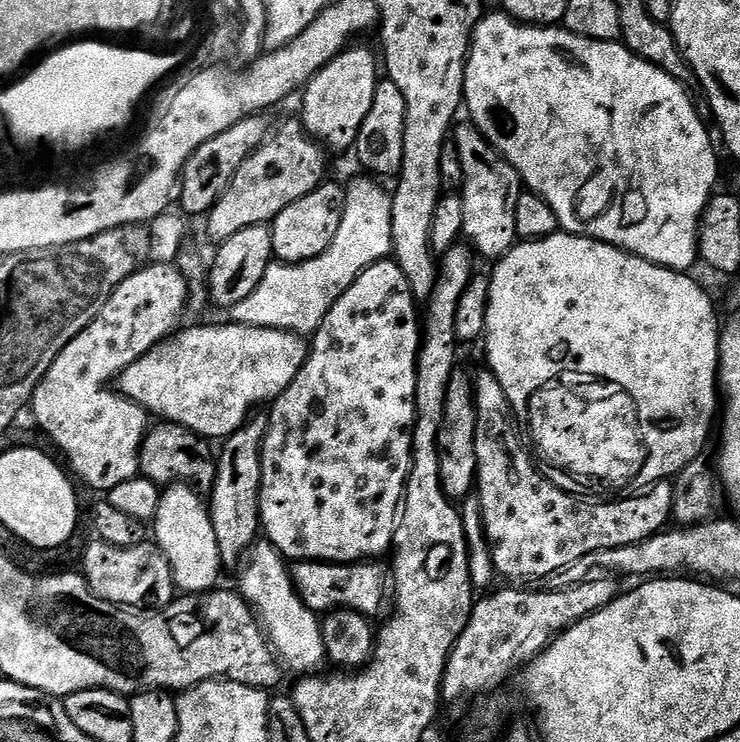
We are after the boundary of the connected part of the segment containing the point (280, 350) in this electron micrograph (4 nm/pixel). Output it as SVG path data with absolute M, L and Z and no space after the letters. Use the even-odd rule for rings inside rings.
M227 322L228 324L212 324L207 326L188 326L183 330L177 331L175 335L164 341L162 344L155 345L142 358L138 358L130 366L126 366L126 370L120 373L118 377L118 391L121 396L125 396L127 400L133 400L135 404L139 404L145 412L153 417L159 418L164 422L173 424L181 424L184 428L189 428L192 432L197 432L205 438L213 438L212 436L220 436L219 438L227 438L230 434L234 434L238 429L244 427L247 414L251 408L256 408L259 404L267 405L269 402L282 395L286 390L286 386L290 386L290 382L298 374L300 367L304 365L308 359L308 348L306 347L299 335L282 332L278 328L250 328L246 324L238 324L235 322Z

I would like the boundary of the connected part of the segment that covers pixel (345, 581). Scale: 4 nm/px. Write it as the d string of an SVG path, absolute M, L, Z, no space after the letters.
M301 560L293 563L290 568L292 581L296 584L296 592L306 602L306 606L317 614L327 614L333 608L349 608L360 612L363 616L376 618L384 608L384 595L389 595L390 580L386 575L386 568L380 562L357 562L355 564L334 564L319 560Z

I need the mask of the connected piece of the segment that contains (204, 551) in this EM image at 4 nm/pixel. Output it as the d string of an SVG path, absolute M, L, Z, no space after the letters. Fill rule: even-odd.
M186 484L167 485L160 493L158 514L154 521L154 543L162 550L166 562L170 562L172 580L184 594L203 594L217 587L222 573L218 538L214 534L208 506L197 489Z

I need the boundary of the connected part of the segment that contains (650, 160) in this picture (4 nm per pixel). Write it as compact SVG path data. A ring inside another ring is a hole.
M495 11L489 16L488 13L481 15L472 32L468 63L464 65L463 107L466 112L468 108L467 119L472 127L478 129L495 146L502 159L514 166L514 170L520 175L521 185L548 203L563 231L613 244L624 252L675 272L687 273L692 270L688 268L698 264L700 254L700 220L704 216L708 201L717 191L716 179L720 176L720 164L716 161L716 148L712 145L712 136L688 97L691 96L689 89L658 66L638 58L629 48L624 47L623 43L582 38L563 26L521 24L503 11Z

